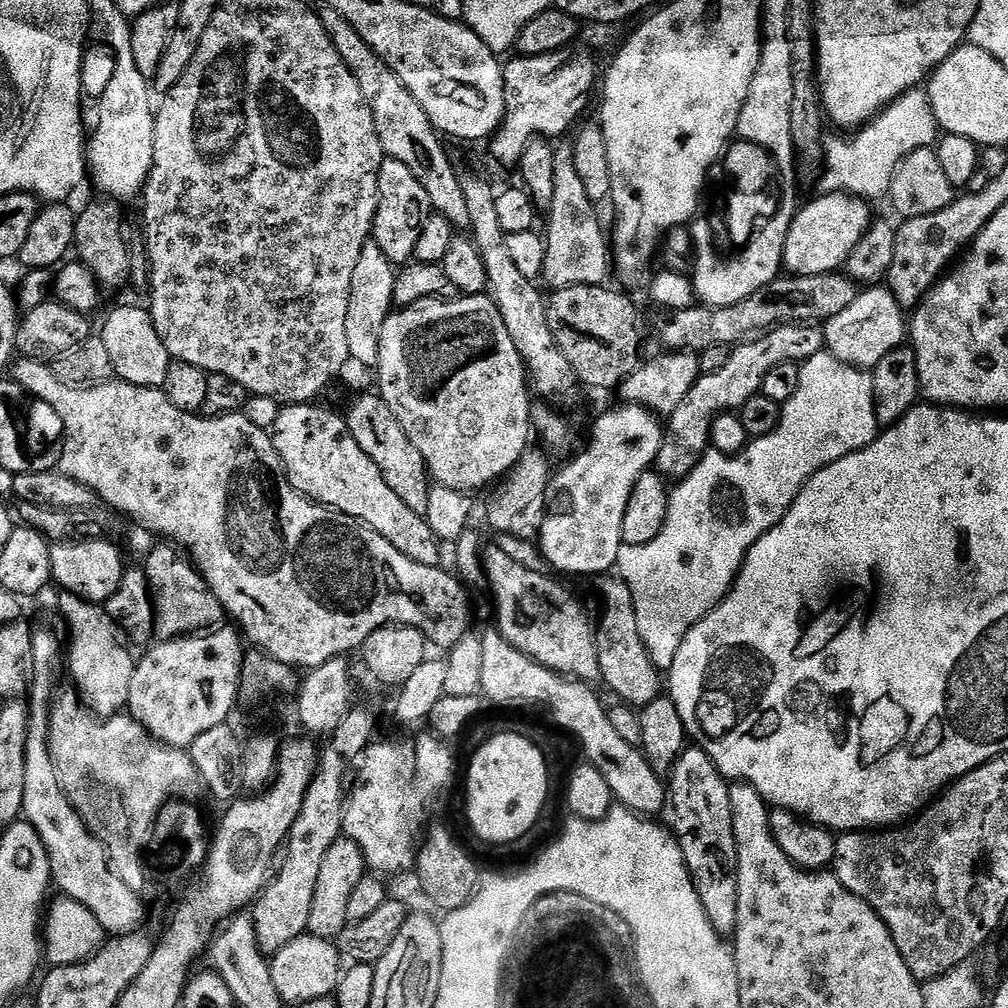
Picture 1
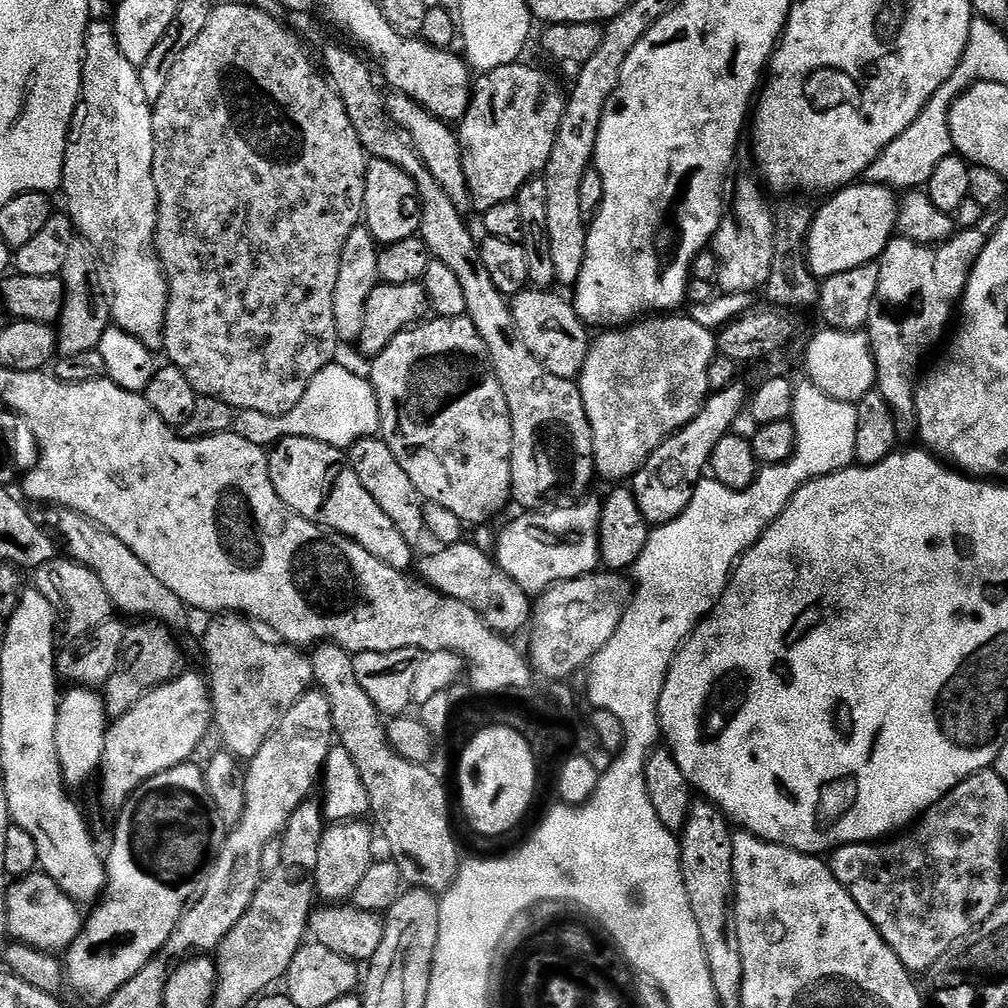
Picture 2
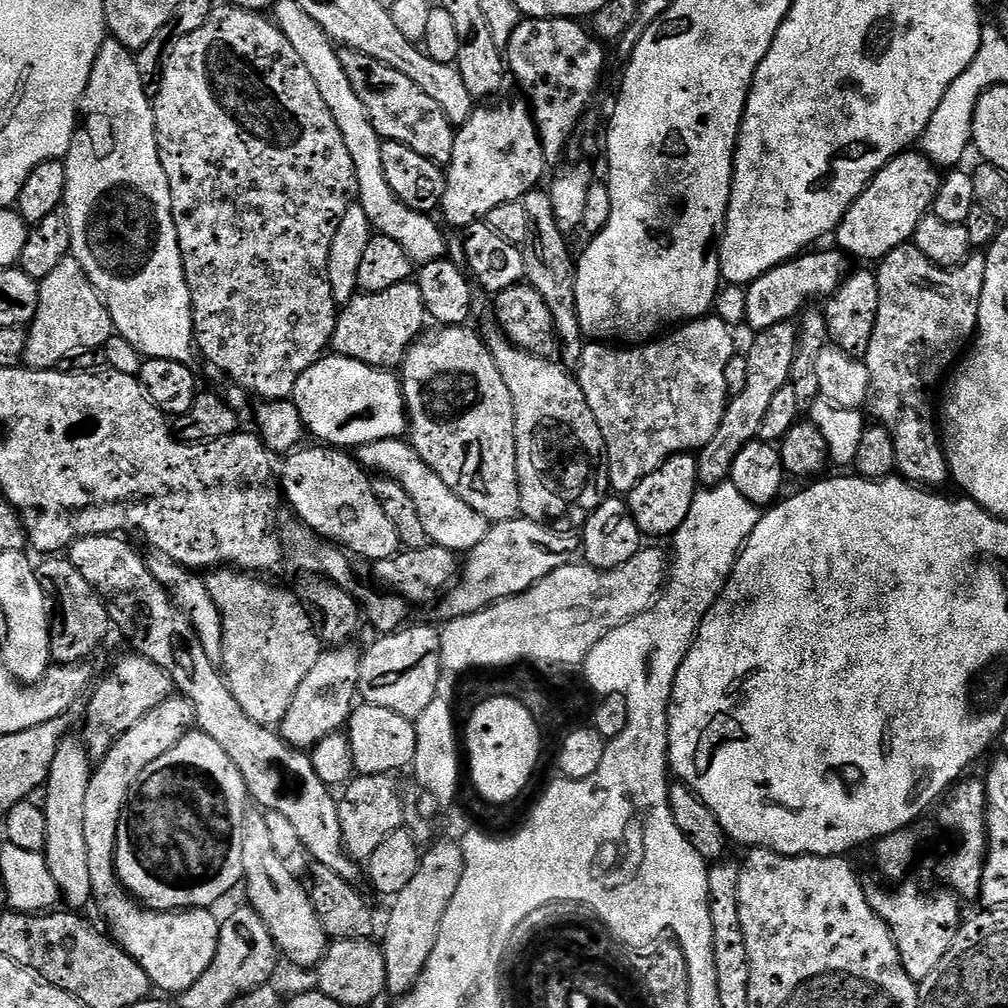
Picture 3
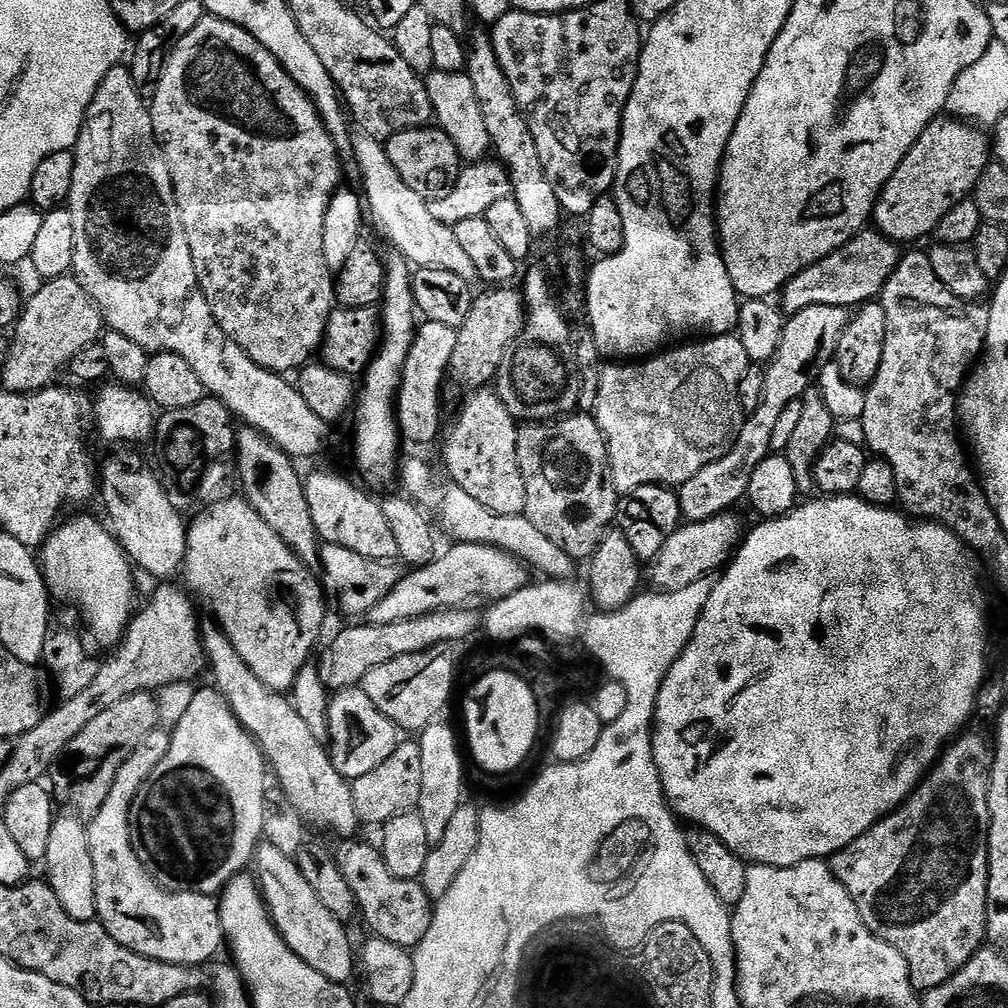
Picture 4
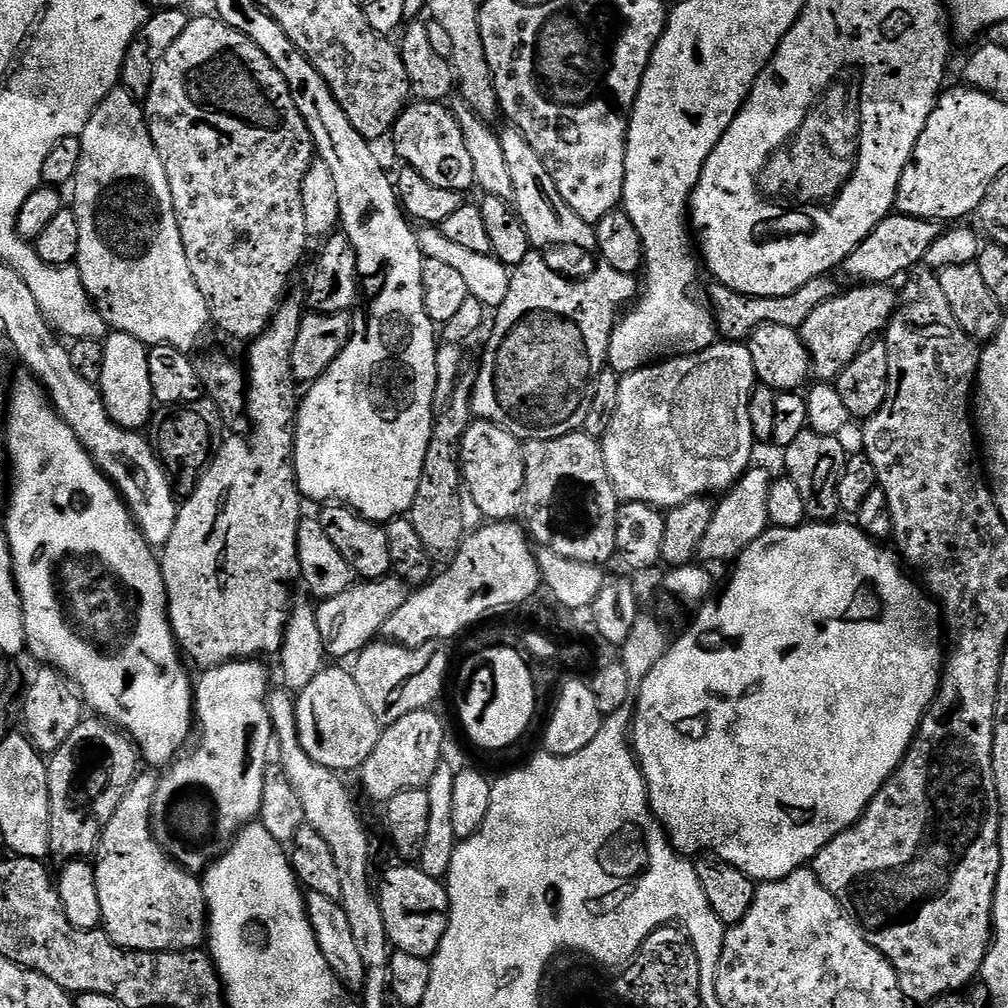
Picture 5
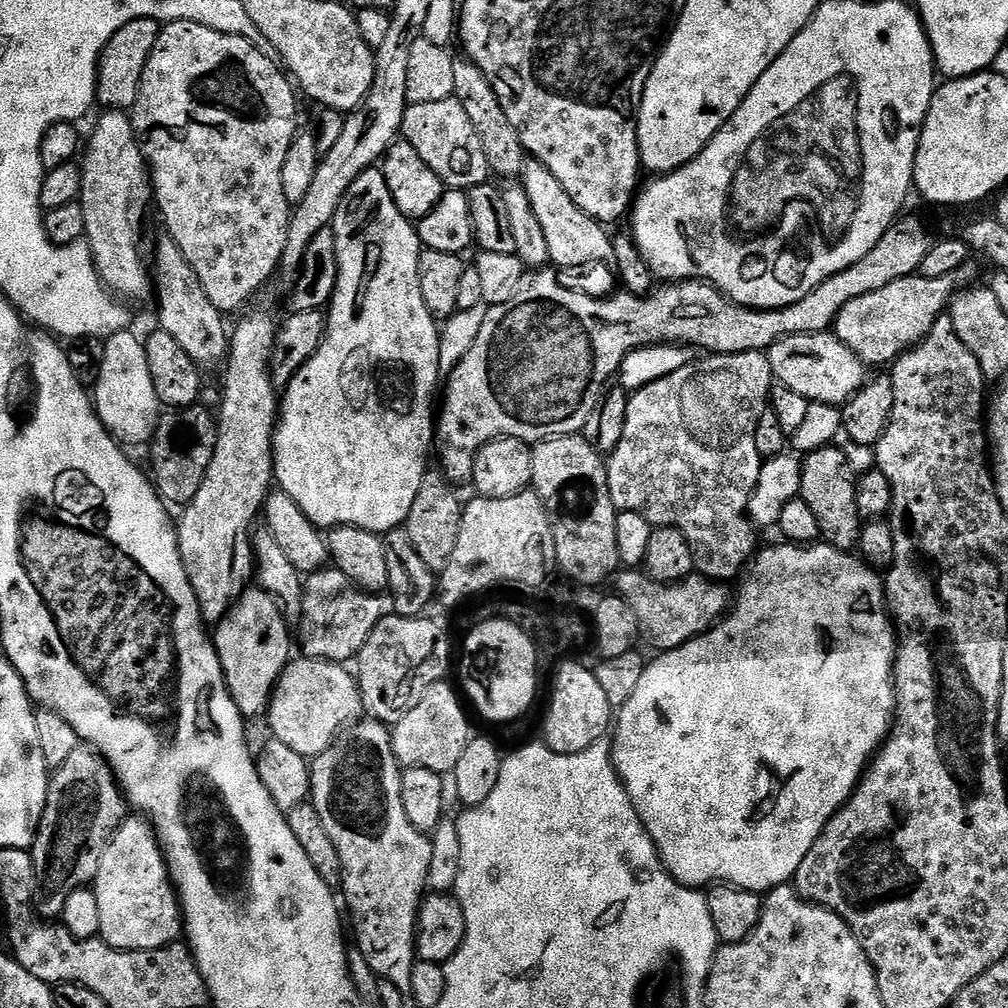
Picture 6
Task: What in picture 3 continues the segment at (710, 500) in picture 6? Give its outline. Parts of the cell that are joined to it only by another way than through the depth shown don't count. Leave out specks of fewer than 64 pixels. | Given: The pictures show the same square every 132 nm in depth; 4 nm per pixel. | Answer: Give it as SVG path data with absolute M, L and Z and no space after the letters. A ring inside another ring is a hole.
M709 314L669 332L672 332L669 336L661 335L641 343L644 344L641 348L611 348L608 342L588 342L581 354L578 379L582 394L586 394L586 402L604 432L606 471L613 493L631 492L639 480L658 470L672 456L705 448L710 438L718 434L718 426L722 426L730 399L726 366L738 348L727 322Z

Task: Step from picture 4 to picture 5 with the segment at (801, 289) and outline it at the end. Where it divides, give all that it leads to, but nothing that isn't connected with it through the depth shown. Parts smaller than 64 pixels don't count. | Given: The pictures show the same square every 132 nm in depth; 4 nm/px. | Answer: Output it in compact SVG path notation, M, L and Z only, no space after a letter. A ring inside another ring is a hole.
M899 214L890 215L882 222L878 222L878 226L874 226L871 234L845 258L843 271L848 271L856 282L888 284L899 272L911 273L923 261L926 250L934 246L941 231L941 225L935 220Z

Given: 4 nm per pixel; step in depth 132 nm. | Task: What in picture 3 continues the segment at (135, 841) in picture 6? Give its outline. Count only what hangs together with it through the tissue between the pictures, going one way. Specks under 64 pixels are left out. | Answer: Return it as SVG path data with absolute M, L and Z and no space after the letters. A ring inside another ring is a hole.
M173 694L166 702L154 706L142 722L134 722L118 742L95 765L90 786L86 786L84 804L84 833L86 833L86 855L90 869L90 886L95 903L100 903L100 912L109 924L110 935L146 970L153 985L164 994L185 992L202 974L206 966L214 962L218 950L221 921L216 920L215 911L206 908L186 908L174 912L156 912L144 907L141 901L129 894L116 874L116 839L118 826L122 822L128 795L142 770L166 750L174 750L182 737L187 736L196 724L196 707L183 694Z

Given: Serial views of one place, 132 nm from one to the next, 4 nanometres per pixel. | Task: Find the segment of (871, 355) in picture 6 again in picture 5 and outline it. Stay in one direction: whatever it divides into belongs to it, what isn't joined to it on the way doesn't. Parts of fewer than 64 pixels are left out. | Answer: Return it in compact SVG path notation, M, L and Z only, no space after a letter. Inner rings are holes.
M861 283L839 296L830 298L818 306L810 318L798 329L804 340L810 361L810 372L817 381L832 382L850 362L863 350L864 345L877 334L883 333L892 321L898 307L897 289L888 284Z

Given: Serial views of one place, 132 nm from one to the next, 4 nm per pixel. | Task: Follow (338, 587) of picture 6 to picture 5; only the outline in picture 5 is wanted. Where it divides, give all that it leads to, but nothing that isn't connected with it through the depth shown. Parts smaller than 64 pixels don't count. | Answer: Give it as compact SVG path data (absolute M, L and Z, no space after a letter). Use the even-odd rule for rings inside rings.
M395 574L383 576L380 580L354 582L334 598L319 601L317 622L324 643L324 651L329 657L355 657L367 644L373 643L381 635L386 618L406 602L410 592L403 580Z

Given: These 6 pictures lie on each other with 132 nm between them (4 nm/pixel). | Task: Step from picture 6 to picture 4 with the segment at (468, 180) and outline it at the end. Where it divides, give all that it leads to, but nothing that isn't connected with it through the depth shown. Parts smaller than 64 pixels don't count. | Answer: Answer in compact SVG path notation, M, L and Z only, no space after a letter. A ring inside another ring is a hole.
M425 126L395 132L386 141L386 147L390 162L394 162L394 170L402 174L402 182L406 182L406 186L410 186L410 190L414 190L414 194L418 194L423 200L431 202L446 198L446 194L454 190L460 177L462 161L454 142L440 127Z

